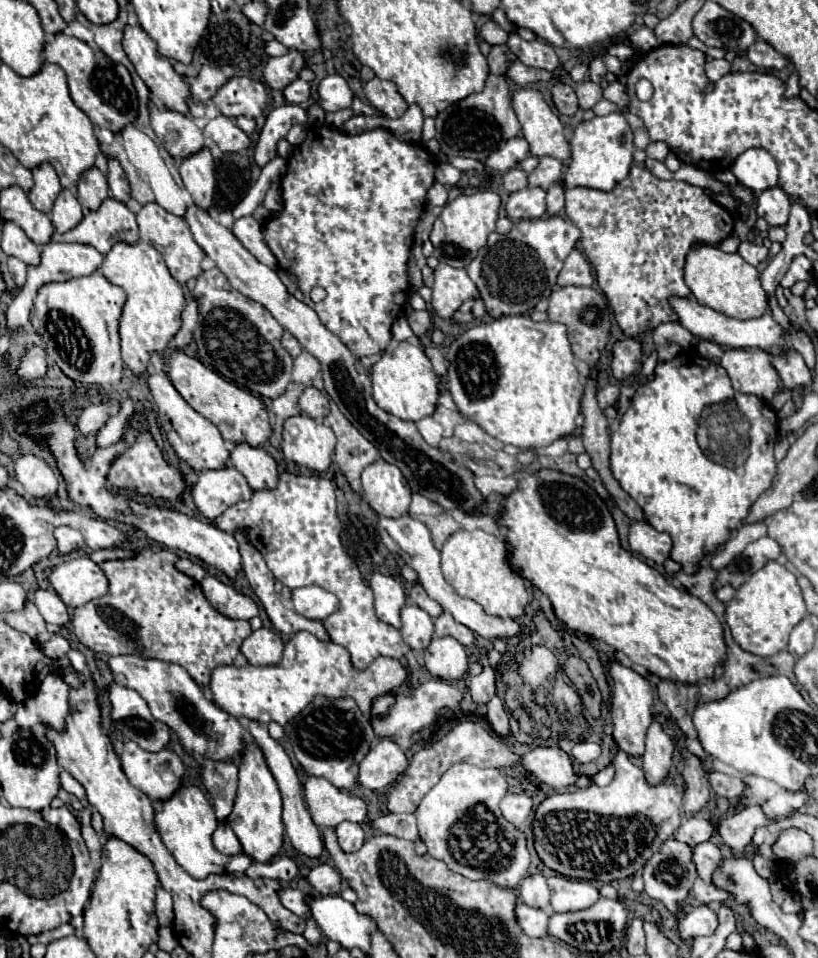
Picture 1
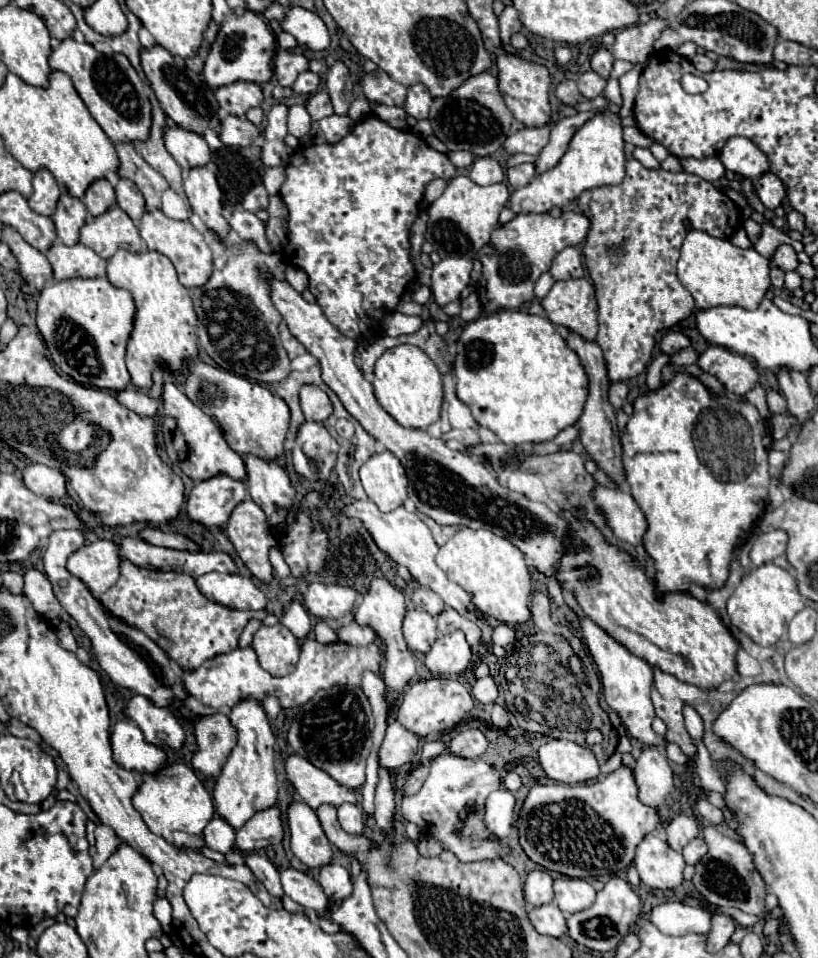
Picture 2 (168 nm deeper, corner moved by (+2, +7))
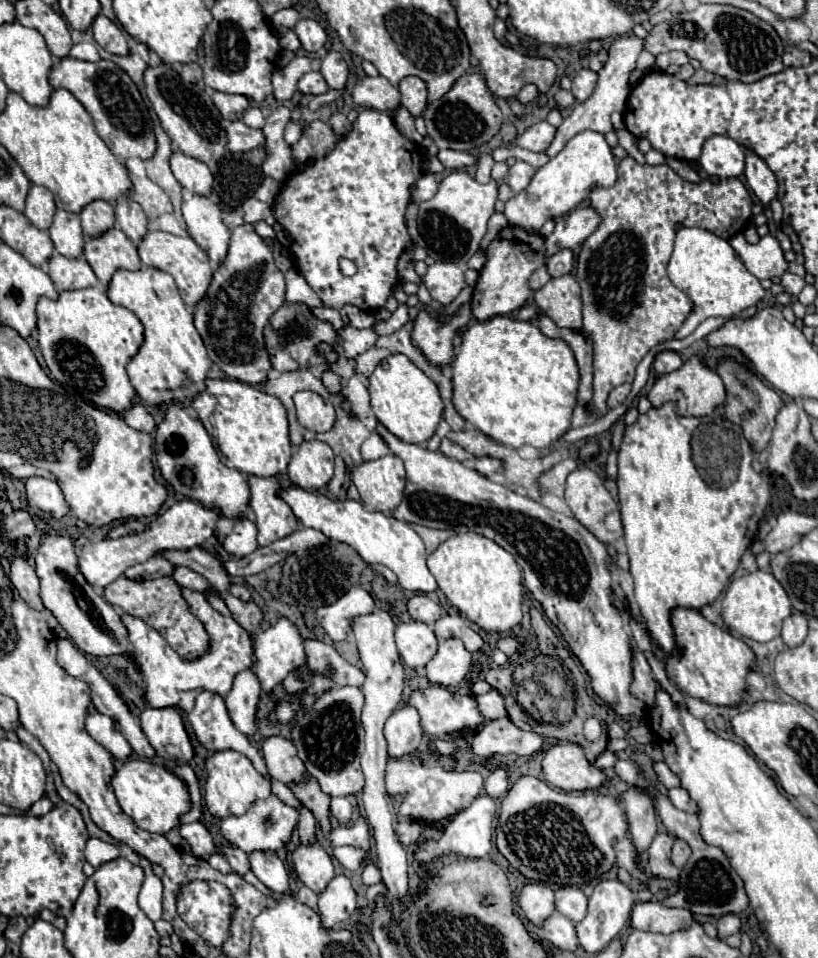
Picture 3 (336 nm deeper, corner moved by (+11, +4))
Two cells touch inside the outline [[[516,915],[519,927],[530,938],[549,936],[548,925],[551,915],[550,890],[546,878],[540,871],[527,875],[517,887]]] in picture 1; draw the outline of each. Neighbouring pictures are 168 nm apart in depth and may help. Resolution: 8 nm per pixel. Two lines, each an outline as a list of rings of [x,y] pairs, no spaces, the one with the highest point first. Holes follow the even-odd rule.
[[[533,871],[523,878],[517,887],[517,893],[518,899],[526,906],[551,910],[549,885],[540,871],[537,871],[537,874]]]
[[[522,901],[517,902],[516,915],[519,927],[530,938],[549,936],[548,925],[551,912],[532,906],[526,906]]]

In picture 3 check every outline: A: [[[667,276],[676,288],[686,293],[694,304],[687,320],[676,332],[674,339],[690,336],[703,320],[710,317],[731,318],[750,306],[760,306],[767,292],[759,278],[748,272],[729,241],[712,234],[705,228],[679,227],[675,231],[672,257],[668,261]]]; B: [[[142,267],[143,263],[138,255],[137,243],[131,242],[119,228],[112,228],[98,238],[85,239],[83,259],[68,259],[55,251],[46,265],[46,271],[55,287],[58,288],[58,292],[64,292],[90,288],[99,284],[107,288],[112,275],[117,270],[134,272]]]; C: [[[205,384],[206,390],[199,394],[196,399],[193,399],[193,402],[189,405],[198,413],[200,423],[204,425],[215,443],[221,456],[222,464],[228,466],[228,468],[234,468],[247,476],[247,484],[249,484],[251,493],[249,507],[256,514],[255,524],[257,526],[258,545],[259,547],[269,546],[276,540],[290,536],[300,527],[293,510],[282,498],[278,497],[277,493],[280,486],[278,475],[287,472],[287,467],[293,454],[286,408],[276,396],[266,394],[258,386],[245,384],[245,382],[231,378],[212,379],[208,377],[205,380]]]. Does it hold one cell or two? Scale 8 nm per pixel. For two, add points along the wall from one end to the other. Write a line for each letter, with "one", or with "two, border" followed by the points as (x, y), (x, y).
A: one
B: two, border (83, 259), (86, 260), (100, 283)
C: two, border (277, 477), (251, 475), (248, 478)

